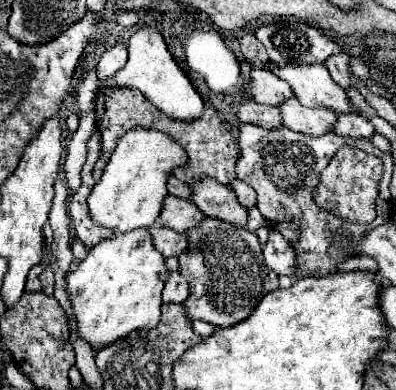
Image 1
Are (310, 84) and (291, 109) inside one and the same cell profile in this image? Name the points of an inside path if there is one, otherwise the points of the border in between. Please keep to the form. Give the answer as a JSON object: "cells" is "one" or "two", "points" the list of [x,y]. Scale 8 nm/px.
{"cells":"two","points":[[293,97],[296,97],[298,99],[298,102],[300,102],[302,106],[307,106],[308,108],[329,108],[338,115]]}

